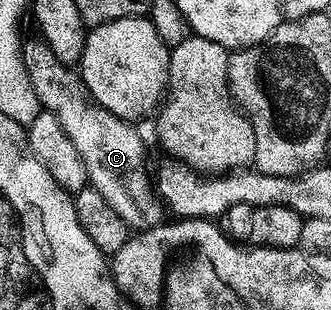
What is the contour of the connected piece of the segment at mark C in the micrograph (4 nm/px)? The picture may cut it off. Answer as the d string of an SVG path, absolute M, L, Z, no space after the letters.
M43 39L35 40L25 40L21 44L20 50L22 51L22 63L26 67L26 75L30 75L30 87L34 87L34 95L38 95L41 110L45 113L53 113L62 123L62 127L70 135L70 141L74 143L74 147L78 147L78 151L86 163L88 185L99 191L103 198L110 203L110 207L114 207L114 211L118 211L121 222L125 226L133 225L133 230L136 231L151 229L161 220L162 209L154 198L154 189L149 178L148 181L145 178L144 141L136 134L137 126L106 111L106 107L102 107L94 99L94 95L90 95L79 72L73 66L62 63L62 59L58 59L58 55L54 55L54 51L50 51L50 47Z

